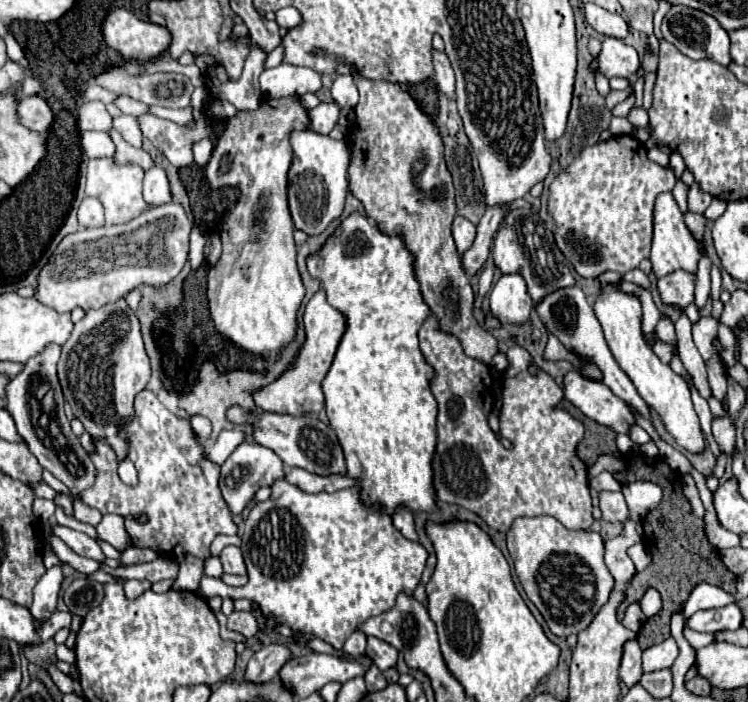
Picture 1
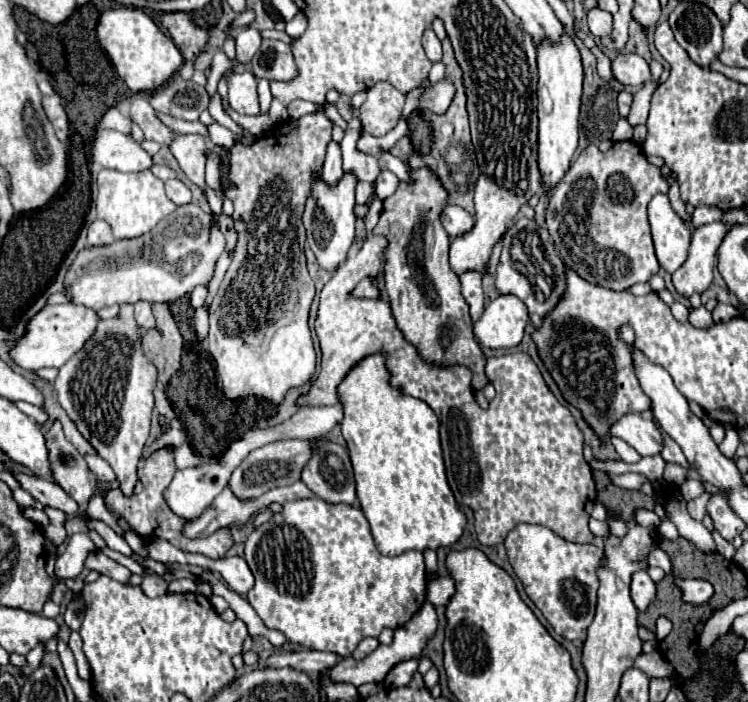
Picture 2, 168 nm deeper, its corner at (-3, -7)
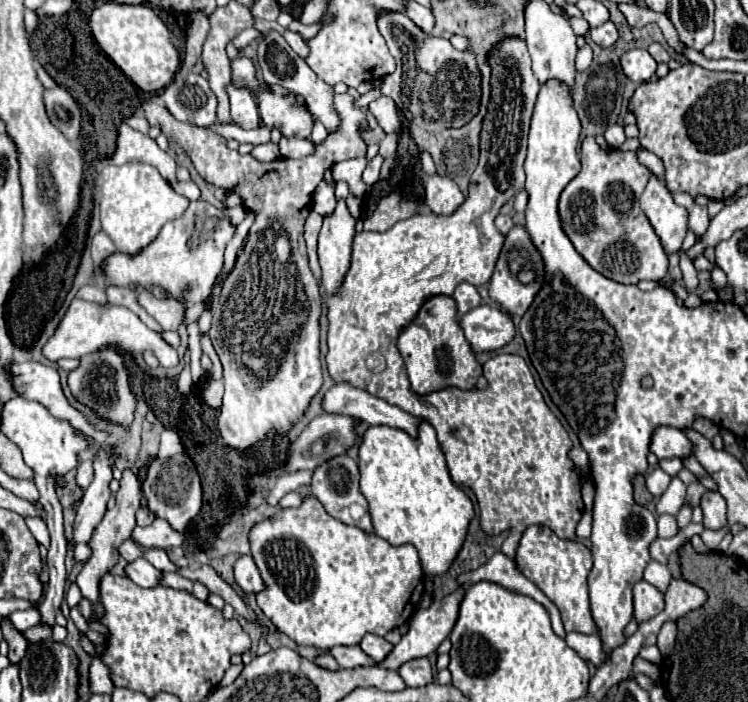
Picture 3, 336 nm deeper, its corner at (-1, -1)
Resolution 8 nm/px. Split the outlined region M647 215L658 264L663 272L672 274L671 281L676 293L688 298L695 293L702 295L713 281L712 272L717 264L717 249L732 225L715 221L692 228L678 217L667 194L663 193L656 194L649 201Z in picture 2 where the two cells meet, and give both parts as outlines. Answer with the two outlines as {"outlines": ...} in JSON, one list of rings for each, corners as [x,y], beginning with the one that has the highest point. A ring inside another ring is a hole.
{"outlines":[[[[663,193],[649,201],[647,215],[658,264],[663,272],[673,274],[688,257],[692,226],[678,217]]],[[[715,221],[692,228],[688,257],[684,265],[672,274],[671,281],[678,295],[689,298],[695,293],[702,295],[708,289],[717,264],[717,249],[731,226],[722,221]]]]}

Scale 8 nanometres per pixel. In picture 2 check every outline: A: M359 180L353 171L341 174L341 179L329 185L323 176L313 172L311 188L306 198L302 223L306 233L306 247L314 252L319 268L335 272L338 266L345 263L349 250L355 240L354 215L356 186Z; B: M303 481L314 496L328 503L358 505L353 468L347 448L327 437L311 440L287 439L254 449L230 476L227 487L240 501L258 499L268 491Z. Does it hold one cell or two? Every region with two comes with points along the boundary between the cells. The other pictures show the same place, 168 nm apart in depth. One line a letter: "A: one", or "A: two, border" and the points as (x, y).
A: one
B: two, border (312, 441), (310, 443), (310, 455), (300, 470), (301, 479)

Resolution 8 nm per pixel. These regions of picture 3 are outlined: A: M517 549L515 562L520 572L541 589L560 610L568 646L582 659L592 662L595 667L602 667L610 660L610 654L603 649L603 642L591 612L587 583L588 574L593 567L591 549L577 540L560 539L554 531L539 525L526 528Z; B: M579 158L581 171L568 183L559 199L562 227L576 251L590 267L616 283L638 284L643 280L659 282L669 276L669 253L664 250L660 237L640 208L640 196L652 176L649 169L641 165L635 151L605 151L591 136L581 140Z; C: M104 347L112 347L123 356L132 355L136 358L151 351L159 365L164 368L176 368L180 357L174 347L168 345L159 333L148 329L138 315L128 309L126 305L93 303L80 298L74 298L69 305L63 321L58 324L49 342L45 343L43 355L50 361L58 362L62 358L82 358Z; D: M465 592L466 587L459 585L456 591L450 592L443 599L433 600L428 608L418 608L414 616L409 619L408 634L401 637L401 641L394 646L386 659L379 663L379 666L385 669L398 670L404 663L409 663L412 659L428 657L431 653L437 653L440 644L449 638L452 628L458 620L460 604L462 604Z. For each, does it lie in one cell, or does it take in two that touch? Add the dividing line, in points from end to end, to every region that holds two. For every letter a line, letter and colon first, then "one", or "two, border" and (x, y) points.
A: two, border (567, 633), (576, 631), (586, 634), (598, 634)
B: one
C: one
D: one

